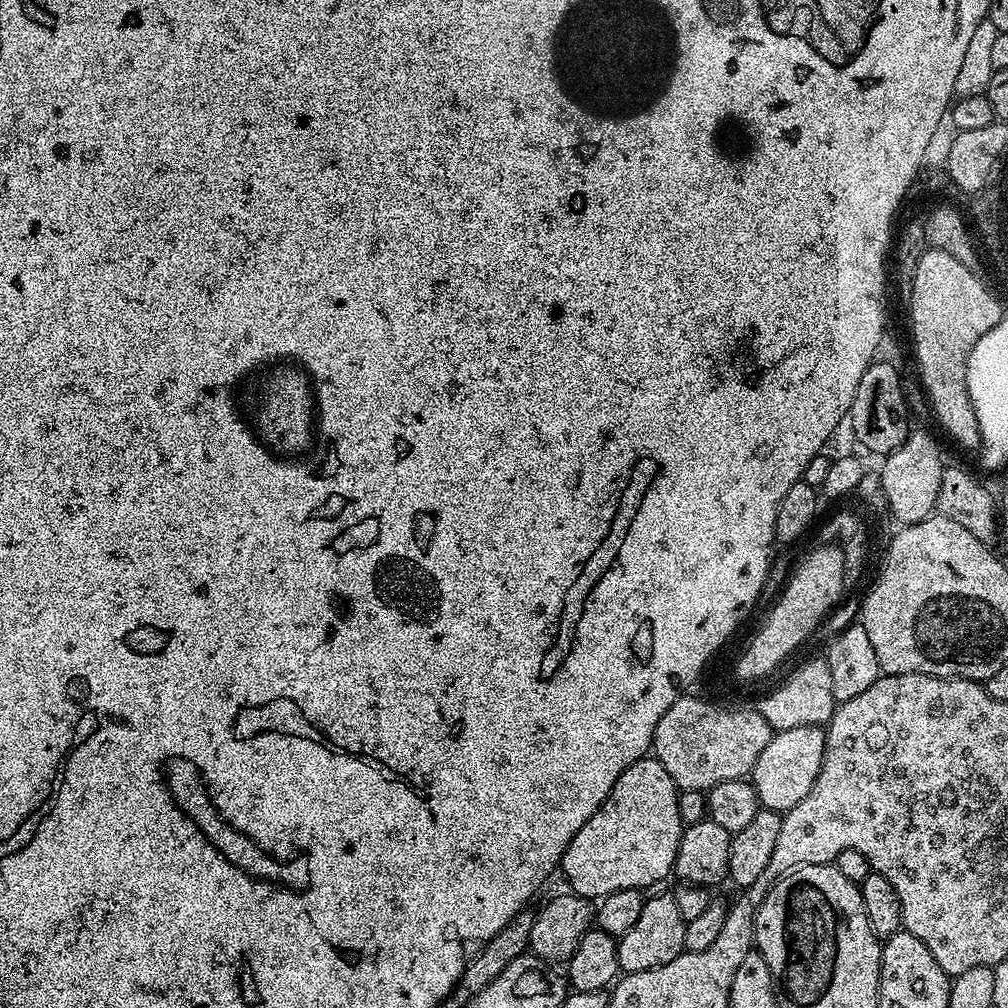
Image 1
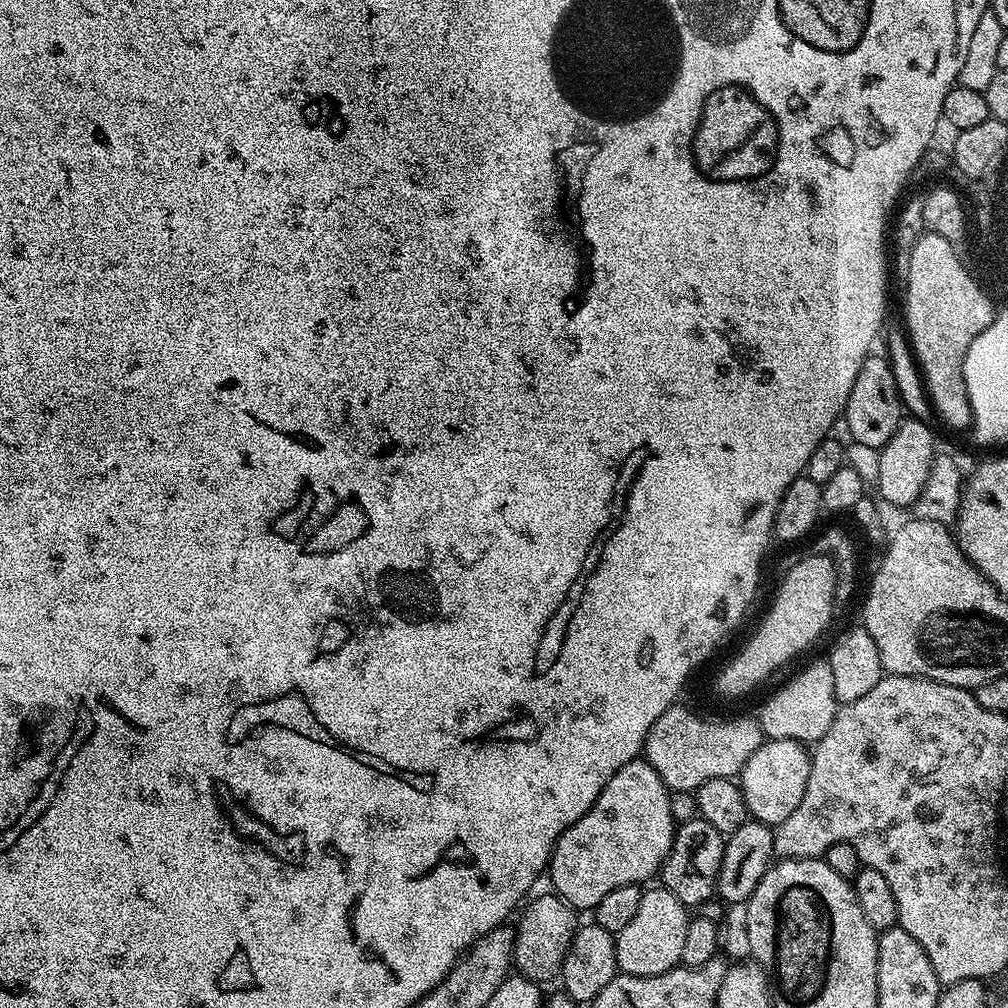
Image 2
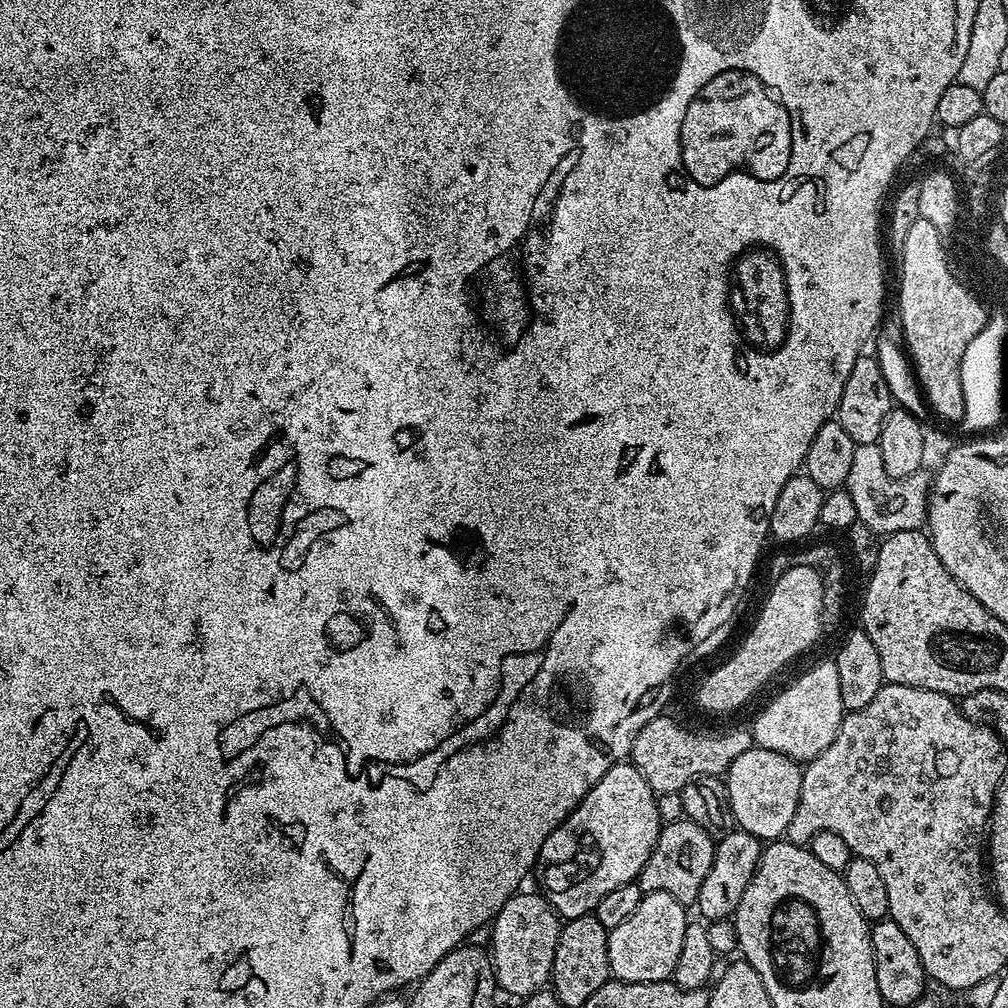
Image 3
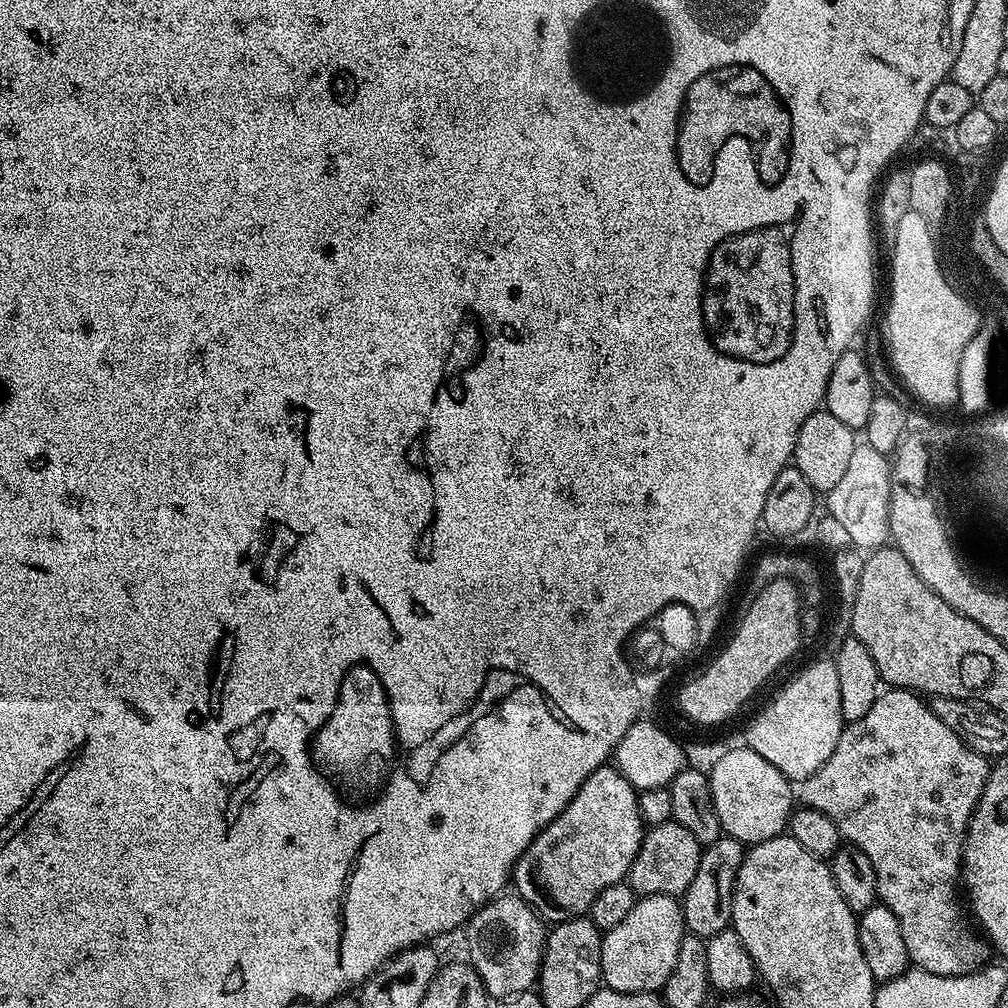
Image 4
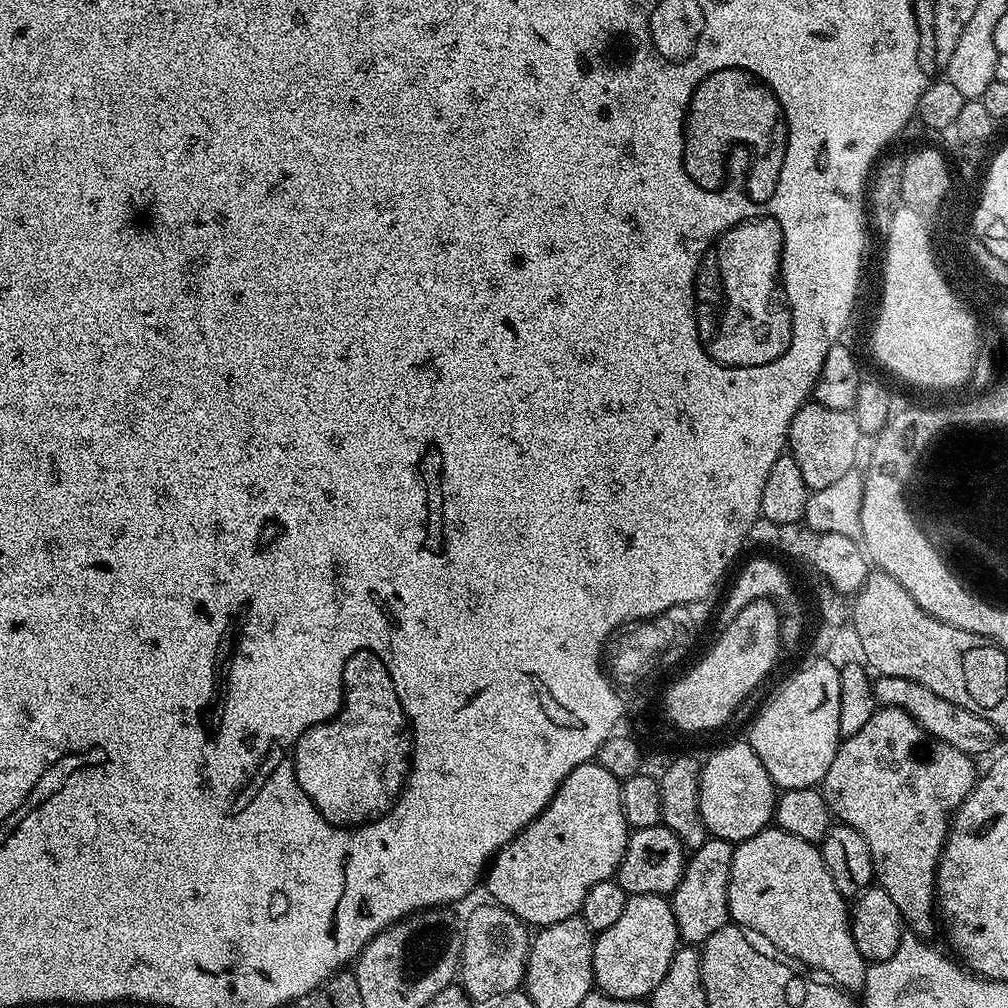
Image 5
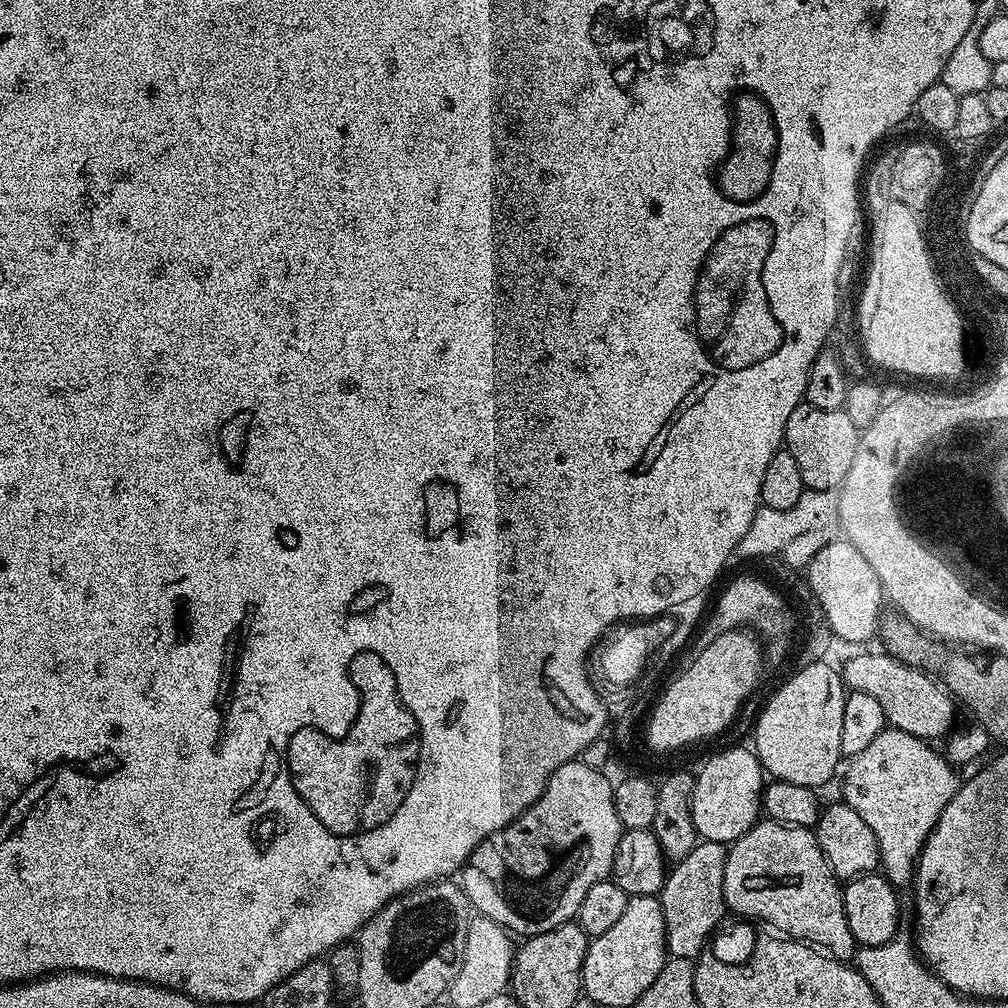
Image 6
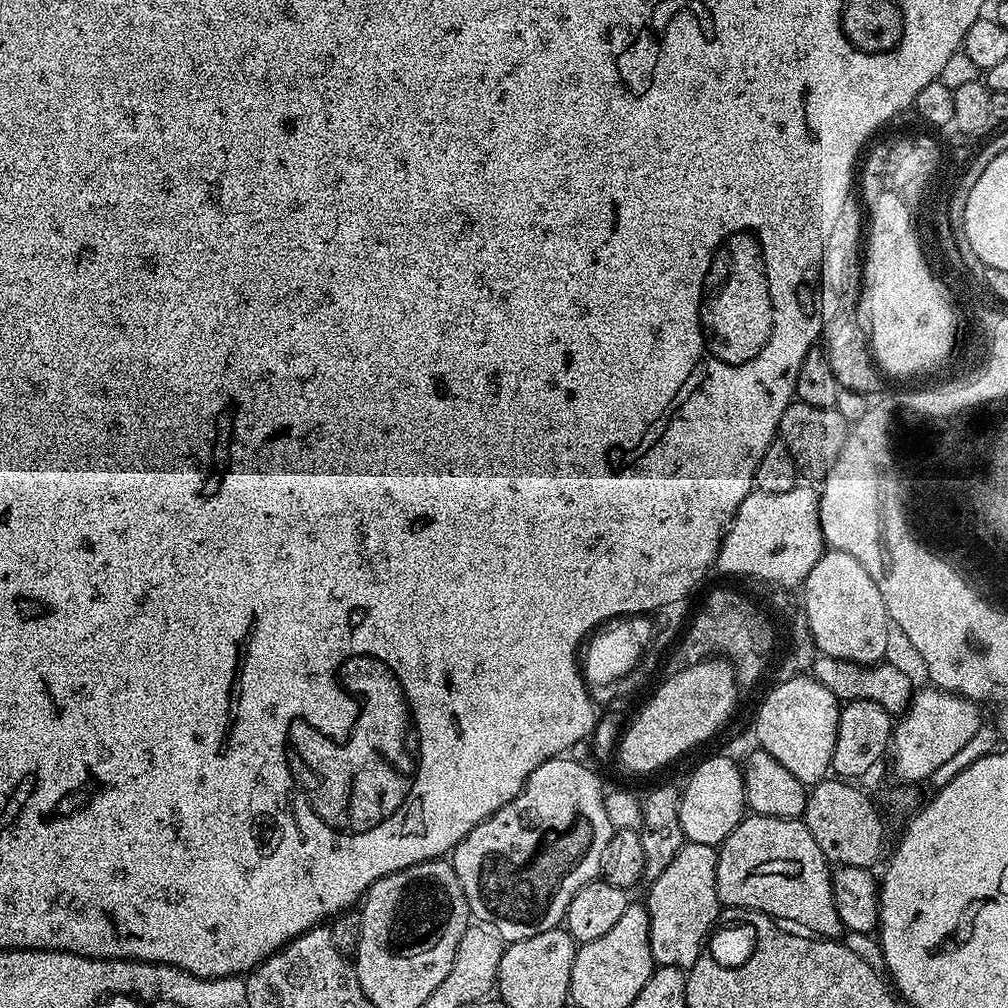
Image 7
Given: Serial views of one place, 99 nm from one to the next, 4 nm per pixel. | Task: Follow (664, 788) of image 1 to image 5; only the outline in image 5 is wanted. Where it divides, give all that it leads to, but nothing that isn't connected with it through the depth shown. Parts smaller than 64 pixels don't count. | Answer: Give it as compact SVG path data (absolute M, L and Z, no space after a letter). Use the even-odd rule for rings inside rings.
M589 762L570 770L542 814L538 814L538 818L530 821L492 857L486 869L486 884L488 880L488 892L492 895L489 897L510 910L523 924L537 929L577 915L590 886L613 879L624 857L630 829L622 814L621 783L621 777L610 774L610 770L598 762Z

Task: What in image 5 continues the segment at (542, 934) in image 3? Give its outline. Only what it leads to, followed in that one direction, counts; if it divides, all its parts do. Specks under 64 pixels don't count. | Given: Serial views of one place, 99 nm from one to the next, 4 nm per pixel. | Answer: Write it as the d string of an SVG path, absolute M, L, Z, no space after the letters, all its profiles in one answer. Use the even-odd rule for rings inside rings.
M487 903L478 905L462 920L460 937L458 980L464 993L477 1005L487 1005L507 992L517 991L523 985L530 943L529 925L523 924L501 904Z

